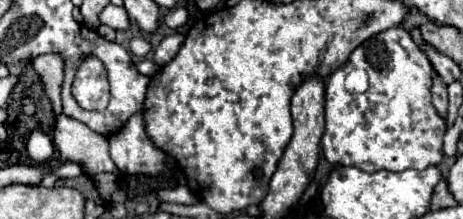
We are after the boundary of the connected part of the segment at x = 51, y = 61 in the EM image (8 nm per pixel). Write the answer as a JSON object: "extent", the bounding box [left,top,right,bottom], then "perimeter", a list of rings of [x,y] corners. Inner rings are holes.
{"extent":[32,53,64,113],"perimeter":[[[46,53],[32,61],[34,71],[40,75],[46,95],[54,105],[54,113],[60,113],[60,87],[64,79],[64,59],[58,53]]]}

